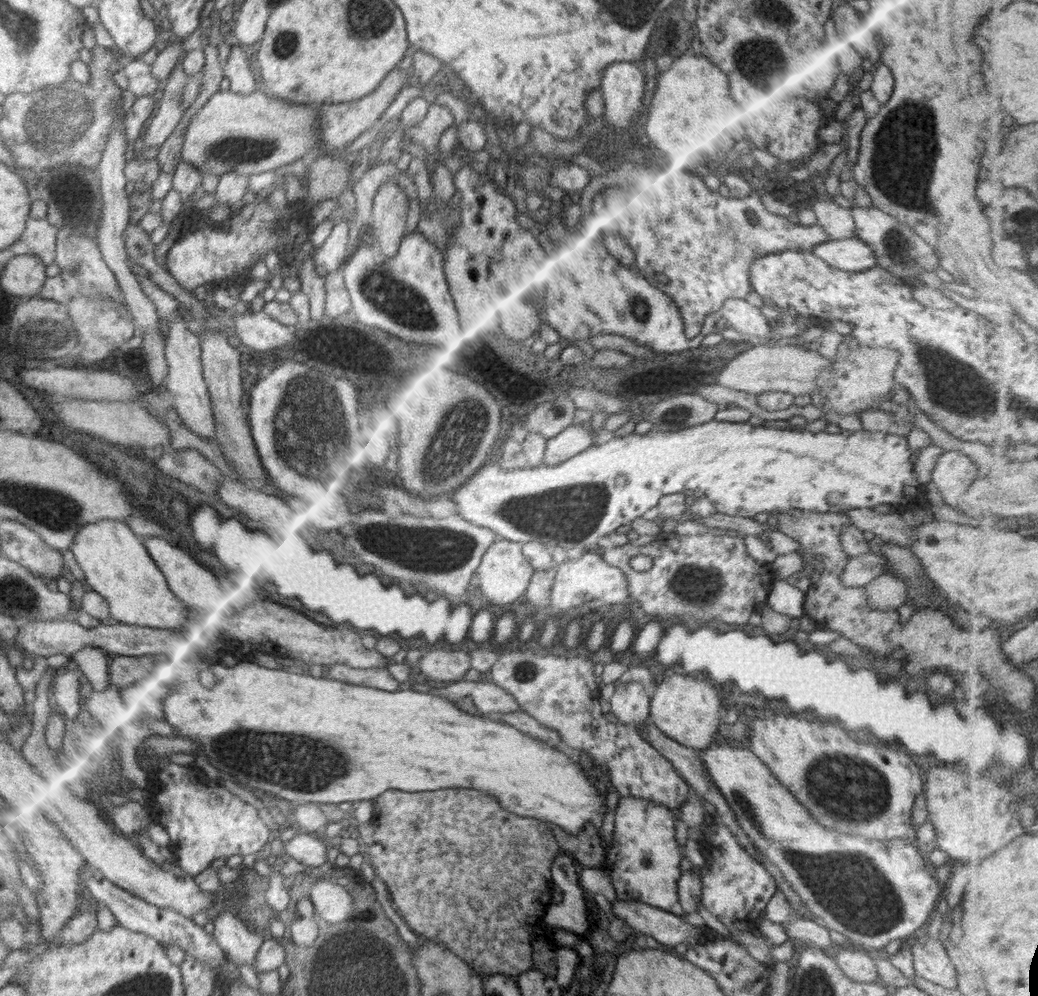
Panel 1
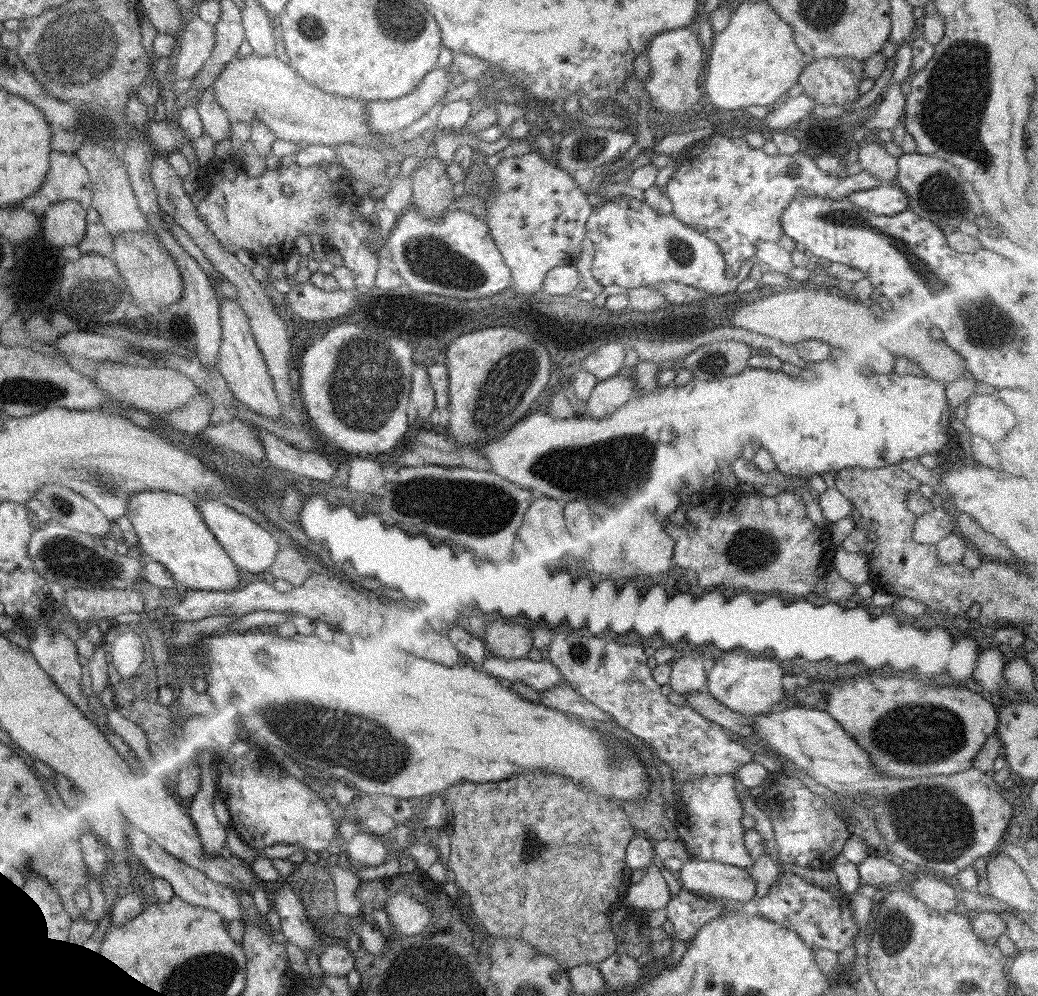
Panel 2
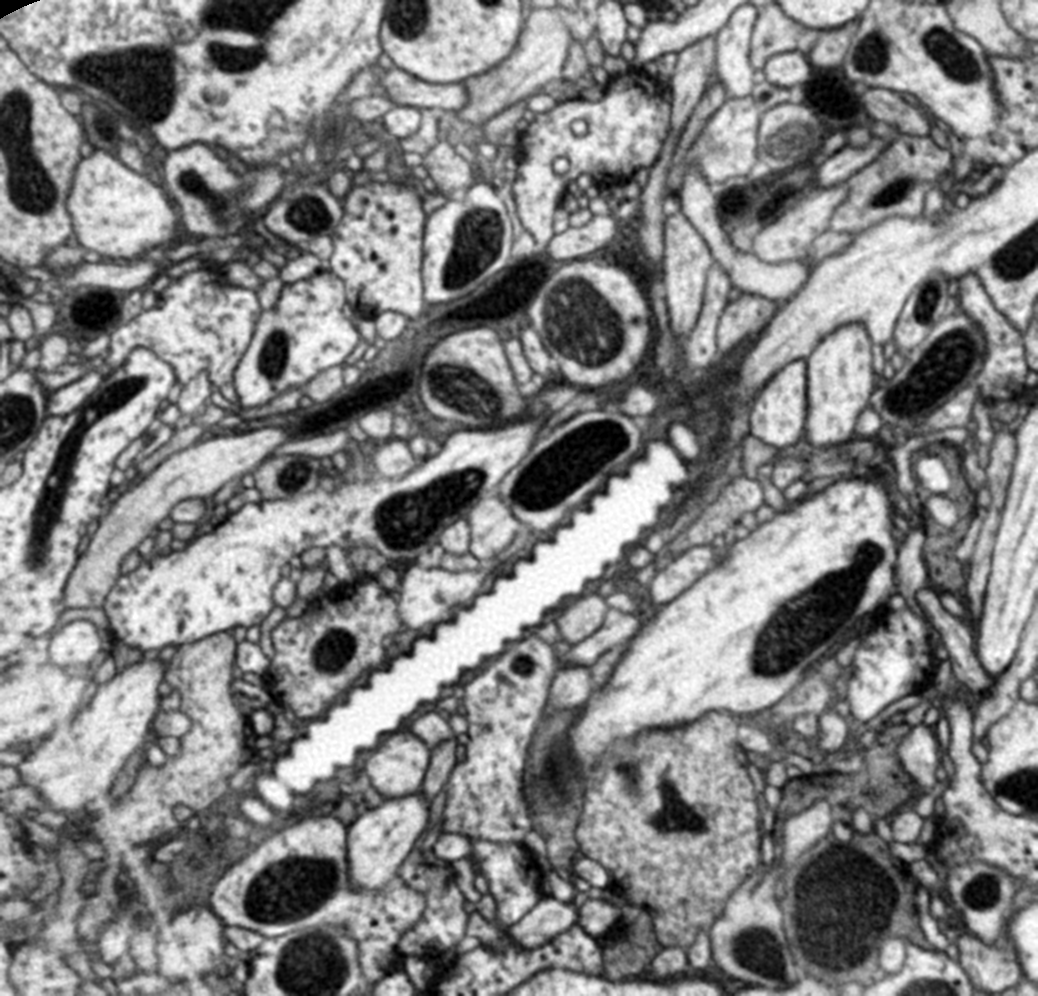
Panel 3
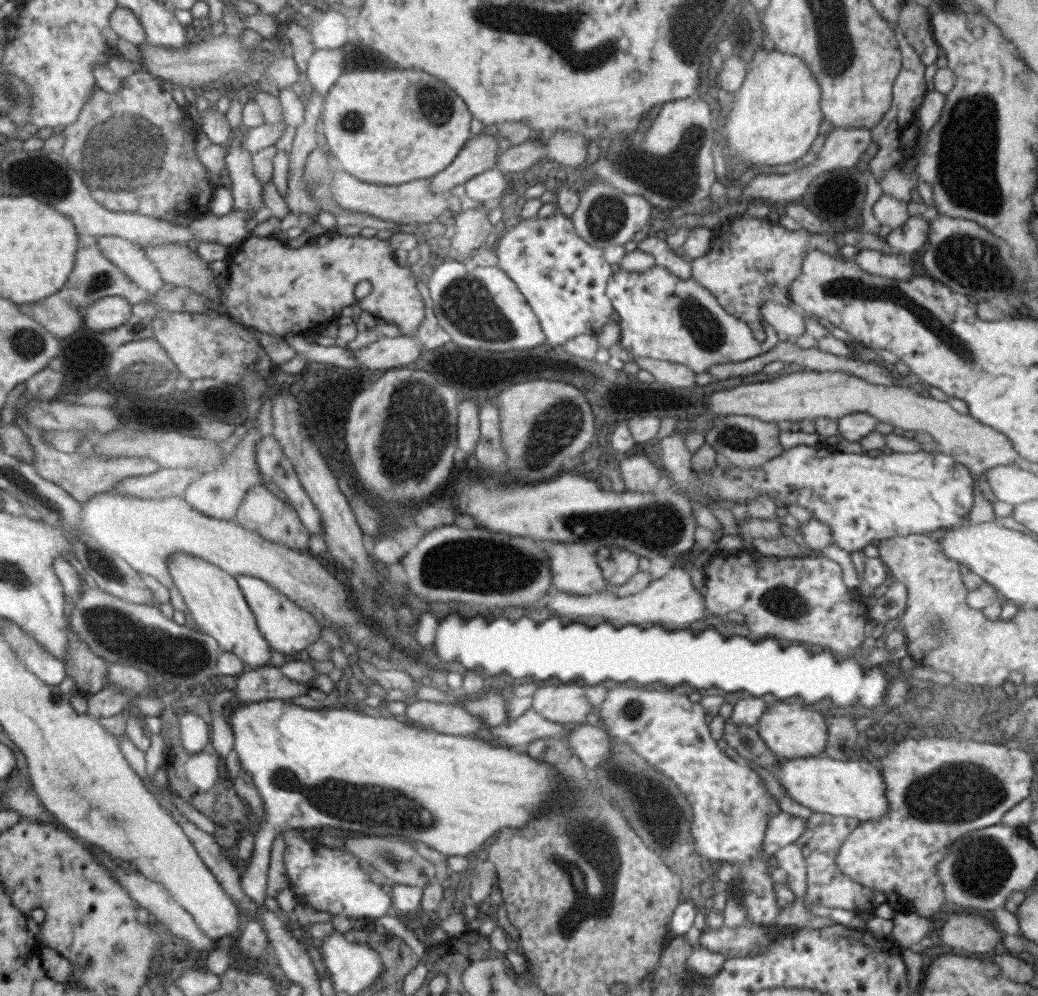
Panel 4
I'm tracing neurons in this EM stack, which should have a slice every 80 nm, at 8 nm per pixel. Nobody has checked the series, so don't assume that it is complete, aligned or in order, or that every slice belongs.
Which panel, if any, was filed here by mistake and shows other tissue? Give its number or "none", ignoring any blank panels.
none

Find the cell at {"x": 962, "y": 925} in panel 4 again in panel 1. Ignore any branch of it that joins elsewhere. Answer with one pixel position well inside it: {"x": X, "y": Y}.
{"x": 859, "y": 967}

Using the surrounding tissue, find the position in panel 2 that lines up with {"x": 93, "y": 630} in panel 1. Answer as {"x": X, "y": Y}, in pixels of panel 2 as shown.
{"x": 151, "y": 594}

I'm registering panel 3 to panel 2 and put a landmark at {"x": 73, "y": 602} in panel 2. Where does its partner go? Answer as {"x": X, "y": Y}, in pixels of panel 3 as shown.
{"x": 959, "y": 408}

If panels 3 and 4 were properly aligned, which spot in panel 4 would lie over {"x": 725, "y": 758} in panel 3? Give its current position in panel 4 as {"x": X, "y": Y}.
{"x": 514, "y": 880}

